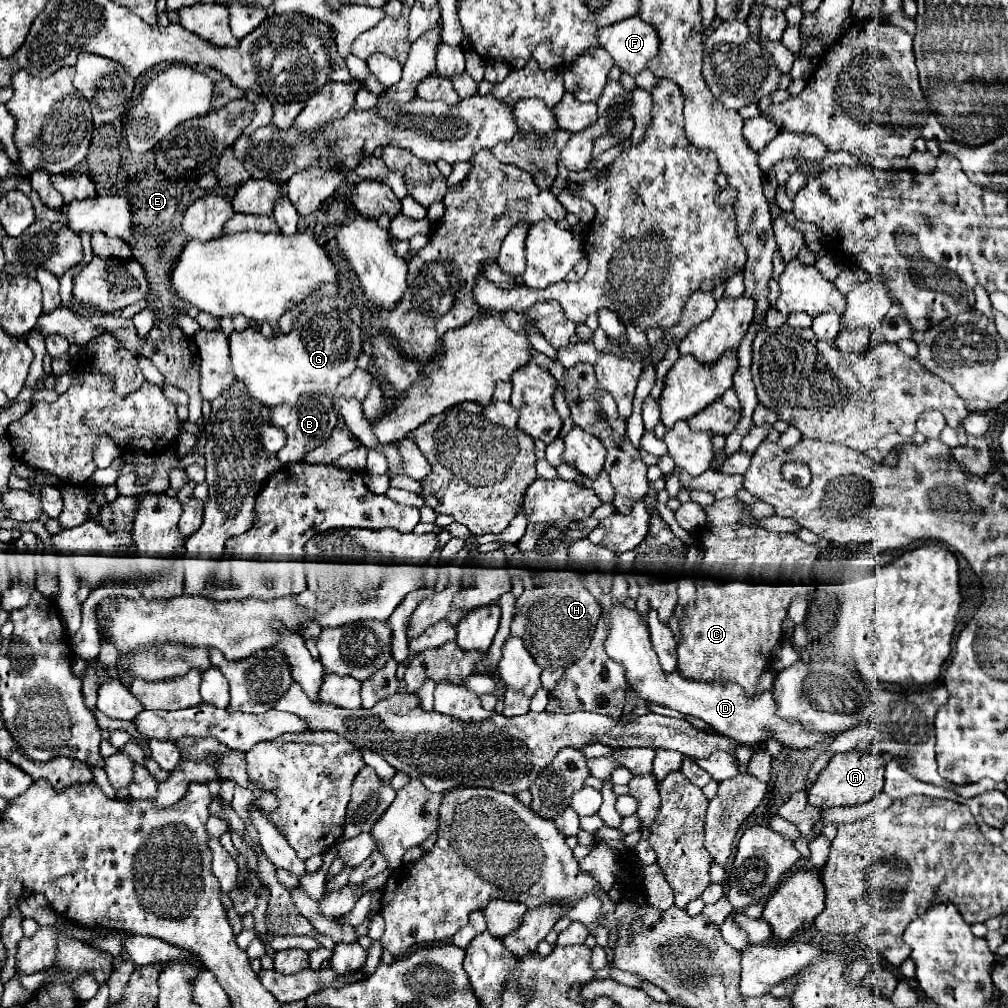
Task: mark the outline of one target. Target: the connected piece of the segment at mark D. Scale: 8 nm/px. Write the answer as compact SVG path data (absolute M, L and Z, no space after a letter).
M586 572L584 574L586 588L596 596L602 610L610 614L610 632L606 638L606 652L610 658L622 662L626 668L626 680L630 686L648 702L656 702L660 706L668 706L672 710L678 710L682 714L692 714L710 724L712 730L716 730L722 736L728 736L732 740L738 740L746 746L760 746L768 738L774 738L786 748L818 748L822 744L830 744L834 734L826 732L810 732L806 730L798 720L786 720L776 714L776 702L772 696L772 690L766 690L754 698L748 698L740 686L736 684L716 684L716 682L696 682L680 676L680 672L664 672L658 656L652 648L650 632L646 624L638 618L636 610L628 610L624 606L612 604L610 600L610 586L612 586L612 574L606 572Z

